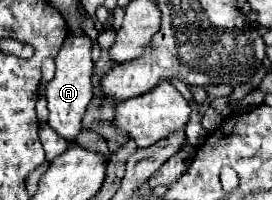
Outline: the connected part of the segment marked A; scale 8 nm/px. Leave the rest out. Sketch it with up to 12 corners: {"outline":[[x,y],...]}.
{"outline":[[68,34],[42,90],[68,142],[92,100],[88,36]]}

